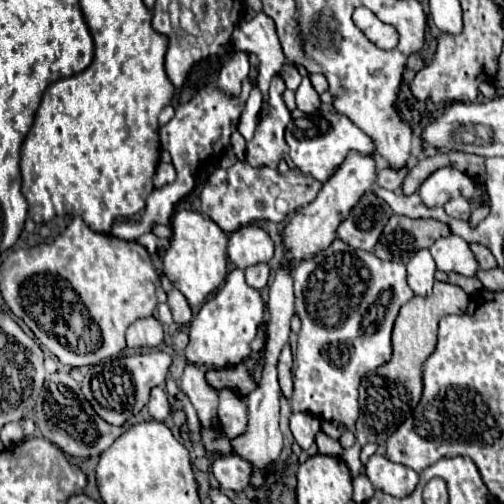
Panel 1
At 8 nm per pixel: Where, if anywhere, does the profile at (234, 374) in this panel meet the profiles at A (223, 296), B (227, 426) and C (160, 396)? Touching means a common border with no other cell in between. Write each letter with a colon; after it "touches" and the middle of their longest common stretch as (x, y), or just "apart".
A: touches (244, 358)
B: touches (232, 391)
C: apart

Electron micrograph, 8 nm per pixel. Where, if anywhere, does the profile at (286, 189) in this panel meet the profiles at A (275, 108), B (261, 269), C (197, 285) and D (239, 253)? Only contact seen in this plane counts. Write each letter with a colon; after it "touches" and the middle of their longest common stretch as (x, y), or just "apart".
A: touches (260, 166)
B: apart
C: touches (214, 221)
D: touches (243, 225)

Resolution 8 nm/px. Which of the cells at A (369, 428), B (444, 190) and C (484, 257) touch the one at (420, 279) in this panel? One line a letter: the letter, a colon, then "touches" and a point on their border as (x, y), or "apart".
A: touches (427, 295)
B: apart
C: apart

